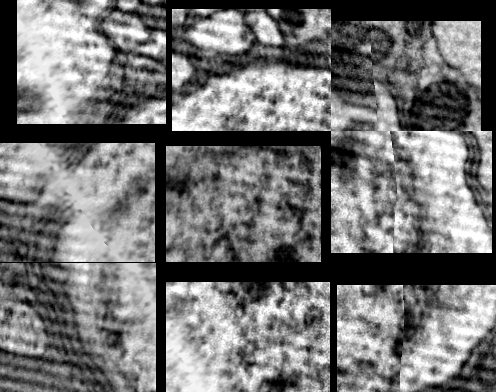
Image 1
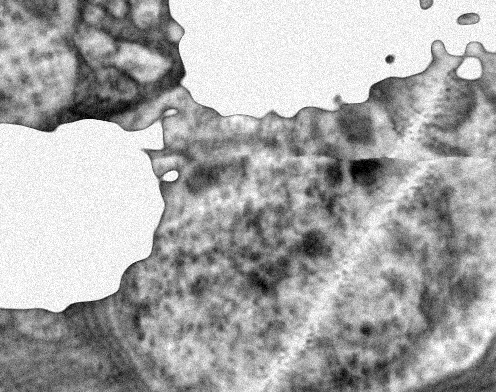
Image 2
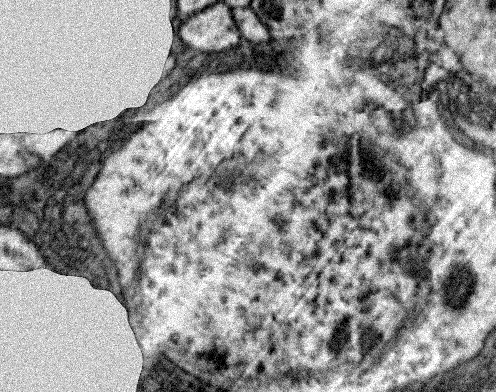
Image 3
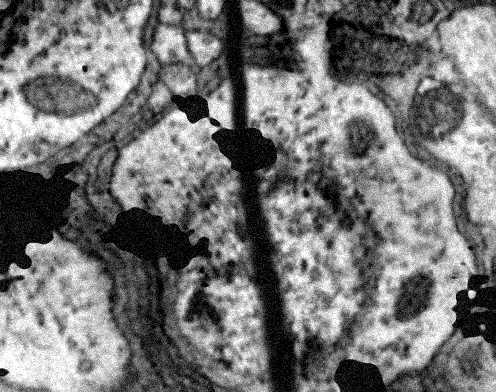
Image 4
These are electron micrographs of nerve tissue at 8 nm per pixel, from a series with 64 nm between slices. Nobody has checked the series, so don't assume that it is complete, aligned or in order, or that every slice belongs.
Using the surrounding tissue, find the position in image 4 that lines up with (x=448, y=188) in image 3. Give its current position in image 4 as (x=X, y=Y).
(x=406, y=201)

